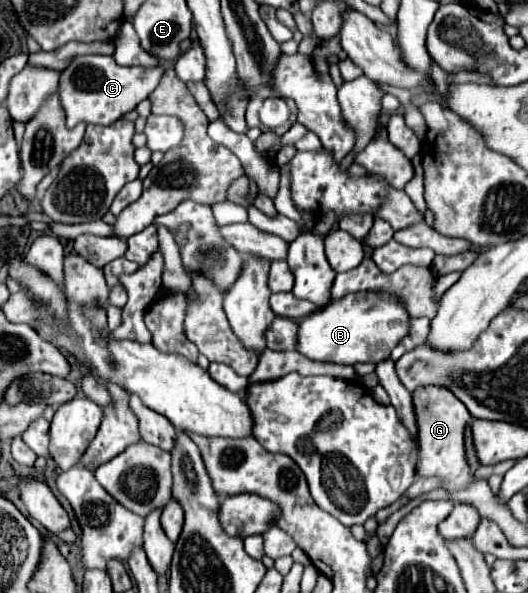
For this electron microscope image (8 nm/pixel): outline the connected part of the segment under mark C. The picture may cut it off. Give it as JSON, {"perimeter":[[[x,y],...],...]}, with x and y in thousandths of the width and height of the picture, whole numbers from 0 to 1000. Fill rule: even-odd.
{"perimeter":[[[163,91],[144,94],[121,121],[114,121],[110,165],[125,189],[125,212],[140,216],[148,206],[208,212],[239,189],[250,189],[295,148],[311,115],[299,108],[288,118],[223,111],[212,94]]]}

